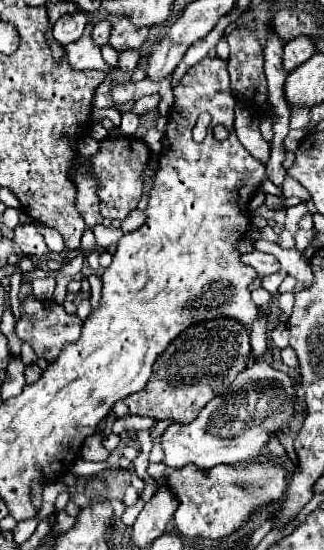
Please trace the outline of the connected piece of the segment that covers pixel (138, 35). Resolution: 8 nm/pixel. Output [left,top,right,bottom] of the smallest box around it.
[109,17,153,51]

